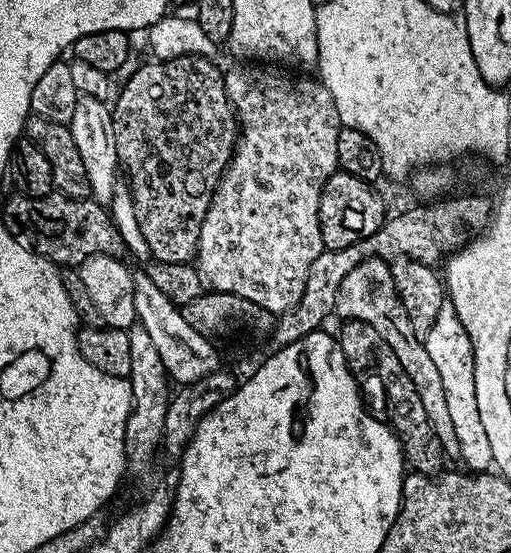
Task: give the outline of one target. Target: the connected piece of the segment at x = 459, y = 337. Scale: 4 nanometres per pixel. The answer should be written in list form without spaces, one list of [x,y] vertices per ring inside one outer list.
[[[444,304],[436,316],[436,324],[424,336],[428,356],[436,363],[440,381],[444,383],[444,396],[448,400],[448,412],[452,415],[452,428],[456,428],[456,440],[460,444],[460,462],[470,472],[486,472],[494,466],[492,444],[488,444],[488,432],[480,421],[480,408],[476,408],[476,376],[470,337],[464,332],[464,324],[456,316],[453,306]]]

